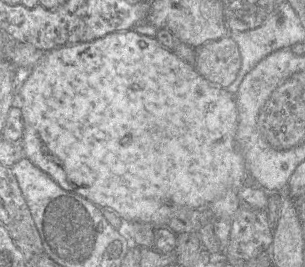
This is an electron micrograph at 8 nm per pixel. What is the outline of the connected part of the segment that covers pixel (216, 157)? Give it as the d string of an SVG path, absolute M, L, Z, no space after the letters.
M134 29L126 31L116 31L105 35L104 37L95 39L89 42L80 42L71 45L65 45L52 50L47 51L41 60L32 68L29 77L24 82L23 86L18 92L16 92L16 104L21 108L24 132L21 141L19 142L23 154L28 158L34 165L40 168L42 171L47 173L55 182L57 182L63 189L76 193L90 202L98 206L99 208L109 208L116 212L122 219L131 222L140 222L153 227L166 227L166 223L170 216L178 211L179 209L201 209L215 201L216 199L223 196L230 189L239 189L245 184L245 180L249 176L246 169L245 161L240 153L236 144L236 130L238 126L238 110L236 105L236 96L230 94L225 88L218 85L214 85L202 77L194 66L184 62L180 59L173 51L163 47L155 37L149 37L146 35L139 34Z

